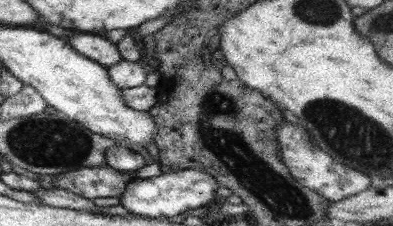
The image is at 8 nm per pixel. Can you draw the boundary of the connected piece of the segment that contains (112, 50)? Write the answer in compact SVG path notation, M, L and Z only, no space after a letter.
M76 31L66 38L68 45L76 49L78 53L93 62L98 62L103 68L108 69L115 63L121 62L122 55L116 44L113 44L104 34Z

